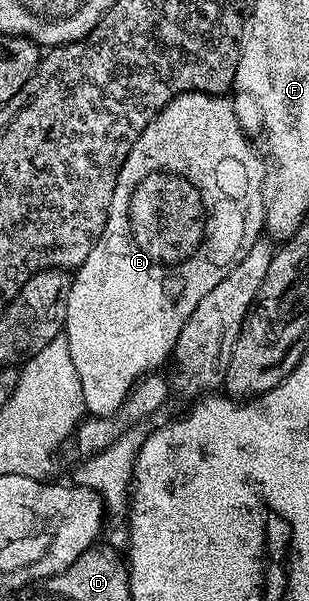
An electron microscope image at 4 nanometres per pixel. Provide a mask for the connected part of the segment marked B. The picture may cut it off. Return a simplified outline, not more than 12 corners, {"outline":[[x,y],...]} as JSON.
{"outline":[[232,99],[138,136],[63,337],[110,418],[262,238]]}

